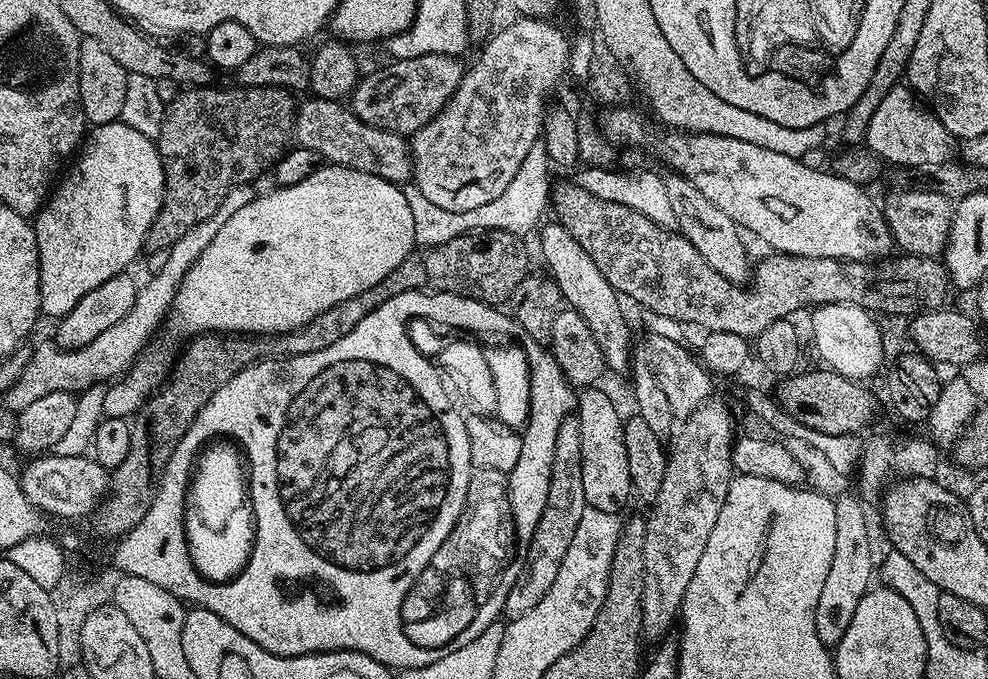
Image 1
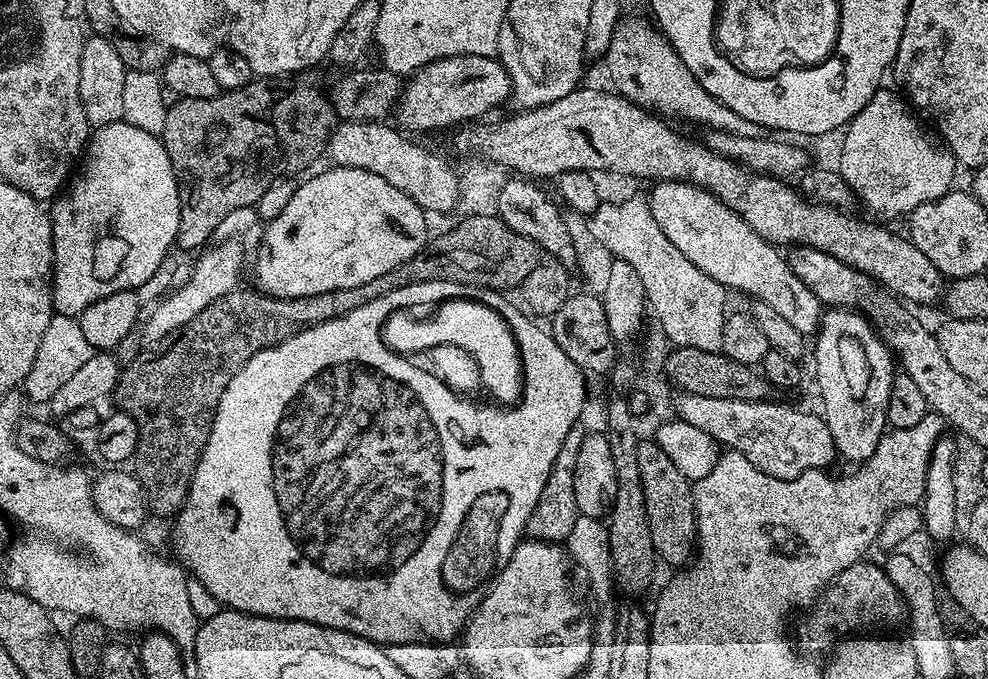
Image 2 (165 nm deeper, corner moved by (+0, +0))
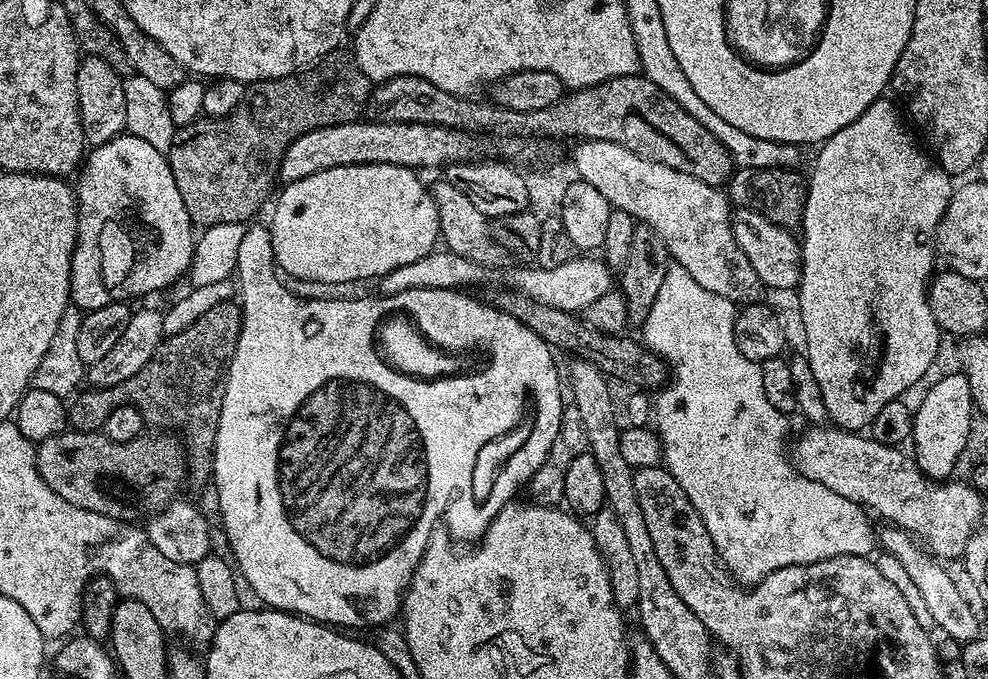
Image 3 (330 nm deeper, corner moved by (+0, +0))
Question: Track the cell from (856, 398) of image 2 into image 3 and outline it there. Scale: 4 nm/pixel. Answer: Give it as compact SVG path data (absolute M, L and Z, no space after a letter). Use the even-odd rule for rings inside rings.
M888 99L875 100L865 112L858 114L858 118L854 118L854 122L850 122L850 126L842 126L842 130L838 130L838 134L834 134L829 140L823 141L819 145L820 153L817 154L816 165L812 168L812 177L809 175L806 180L808 197L804 203L804 216L798 225L799 231L804 231L804 236L799 237L800 287L798 295L800 295L800 324L804 327L804 344L808 347L806 360L814 372L815 381L818 382L818 387L822 392L829 421L835 427L854 433L859 433L871 426L874 418L878 415L878 410L882 410L882 406L886 406L886 402L901 399L907 388L914 387L931 370L932 363L935 362L936 355L940 352L940 339L942 339L938 322L930 310L928 286L934 275L932 256L934 260L936 227L952 197L954 180L947 172L940 169L939 164L927 151L924 153L920 149L921 141L919 139L916 141L908 133L909 125L906 123L897 101Z

